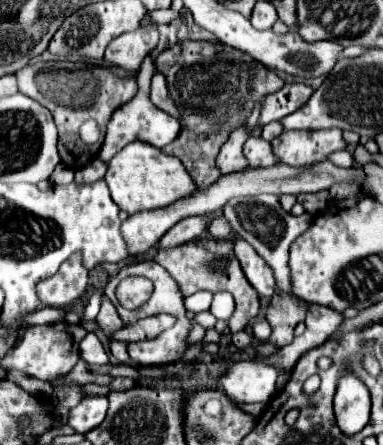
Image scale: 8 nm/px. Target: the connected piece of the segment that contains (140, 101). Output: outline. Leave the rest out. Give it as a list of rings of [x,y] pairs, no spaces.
[[[146,56],[146,60],[140,66],[140,72],[136,76],[138,80],[138,92],[134,96],[134,100],[122,104],[110,118],[108,126],[106,126],[106,138],[102,144],[102,152],[98,152],[98,158],[102,162],[108,164],[108,160],[114,158],[114,154],[118,154],[126,144],[134,142],[134,140],[142,140],[146,144],[152,144],[156,148],[162,148],[166,144],[170,144],[176,136],[178,136],[178,120],[166,112],[162,112],[160,108],[154,108],[154,104],[150,102],[150,78],[154,76],[156,68],[152,64],[152,58]]]

